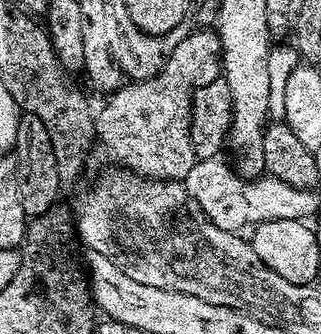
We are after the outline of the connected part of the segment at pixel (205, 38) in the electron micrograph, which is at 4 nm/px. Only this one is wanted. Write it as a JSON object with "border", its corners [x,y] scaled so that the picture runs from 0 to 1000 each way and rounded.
{"border":[[[604,87],[592,102],[573,111],[561,135],[539,147],[533,165],[520,177],[520,189],[498,207],[492,225],[480,225],[470,237],[436,243],[393,243],[364,272],[340,287],[343,296],[318,320],[318,335],[302,335],[293,359],[293,398],[302,425],[318,425],[318,440],[330,449],[330,464],[349,485],[368,488],[371,503],[389,506],[421,524],[445,524],[455,536],[536,536],[545,542],[570,542],[586,530],[586,512],[598,506],[611,467],[598,446],[598,410],[592,407],[592,329],[604,311],[604,272],[617,260],[642,260],[660,243],[673,243],[692,225],[692,126],[679,108],[676,90],[667,87]]]}

